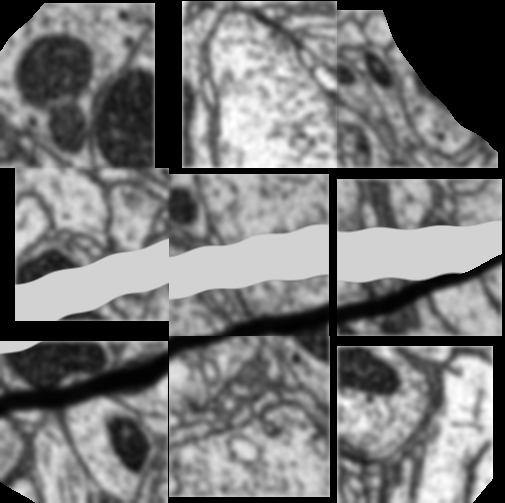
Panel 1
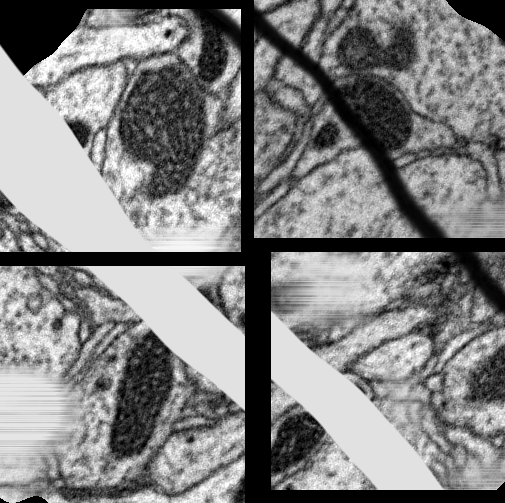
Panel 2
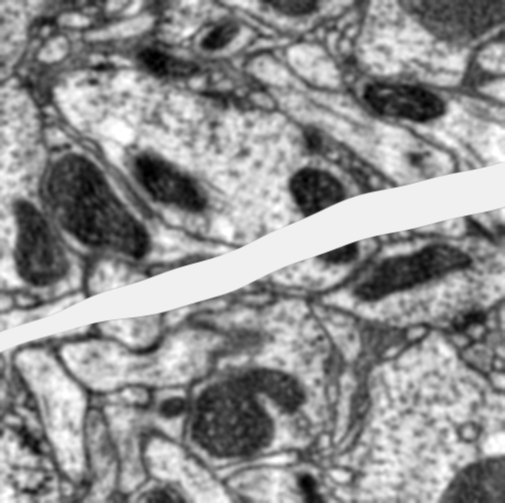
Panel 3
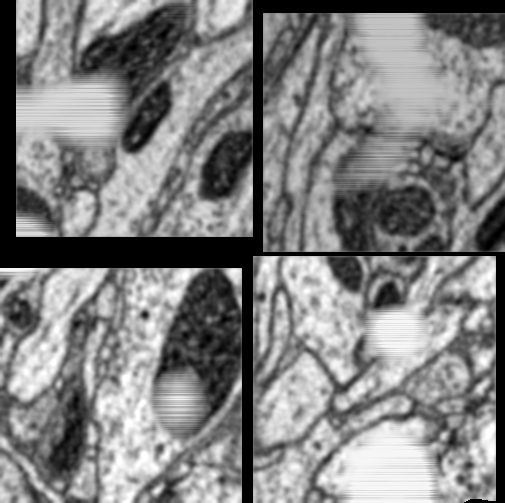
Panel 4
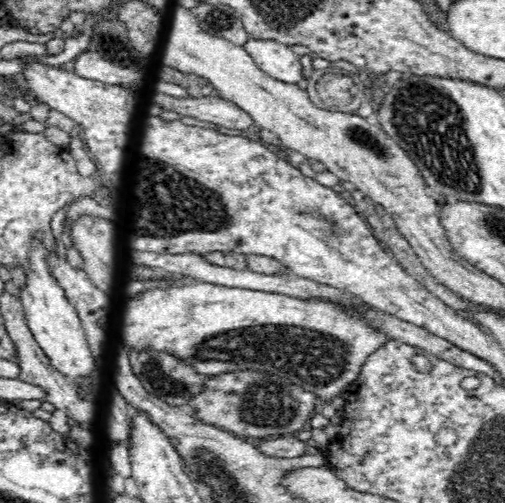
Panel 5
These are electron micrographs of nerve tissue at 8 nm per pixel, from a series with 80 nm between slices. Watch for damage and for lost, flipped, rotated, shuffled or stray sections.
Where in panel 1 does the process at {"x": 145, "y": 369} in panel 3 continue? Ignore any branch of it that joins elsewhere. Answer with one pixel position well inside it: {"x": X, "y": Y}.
{"x": 75, "y": 202}

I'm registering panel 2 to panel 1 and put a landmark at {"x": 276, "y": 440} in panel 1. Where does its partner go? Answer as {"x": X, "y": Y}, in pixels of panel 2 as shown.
{"x": 48, "y": 331}

